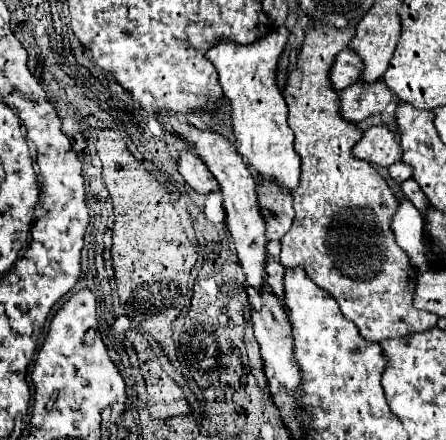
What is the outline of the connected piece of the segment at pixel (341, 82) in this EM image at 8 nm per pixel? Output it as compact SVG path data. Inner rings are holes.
M346 47L342 53L338 53L338 59L334 63L334 71L330 71L330 81L334 83L336 91L342 91L356 83L364 71L364 61L358 57L358 53L350 47Z

